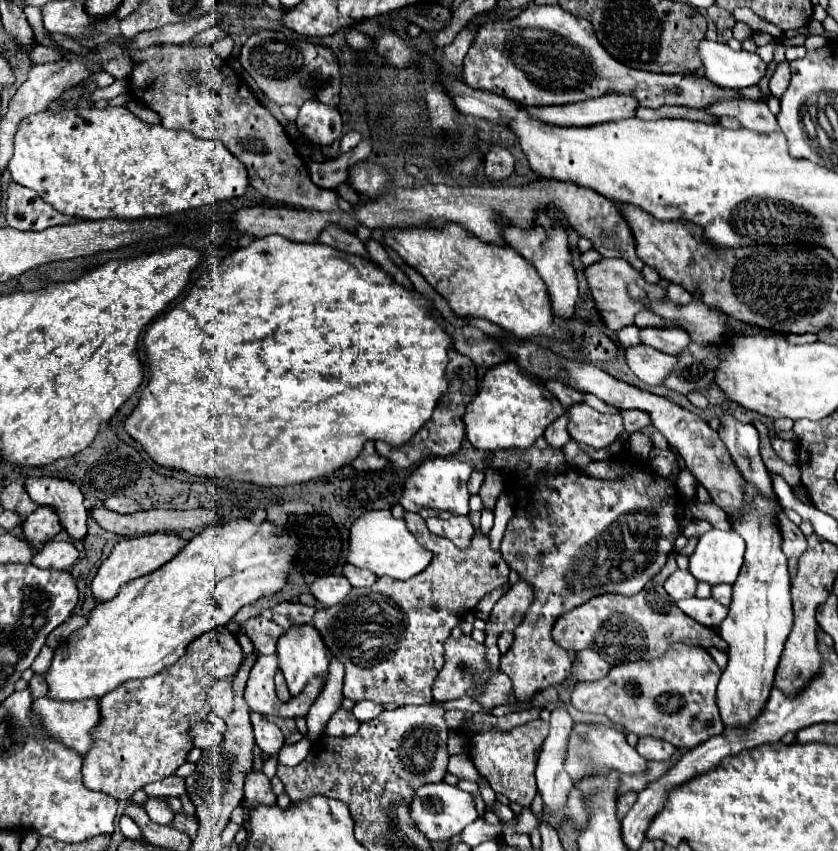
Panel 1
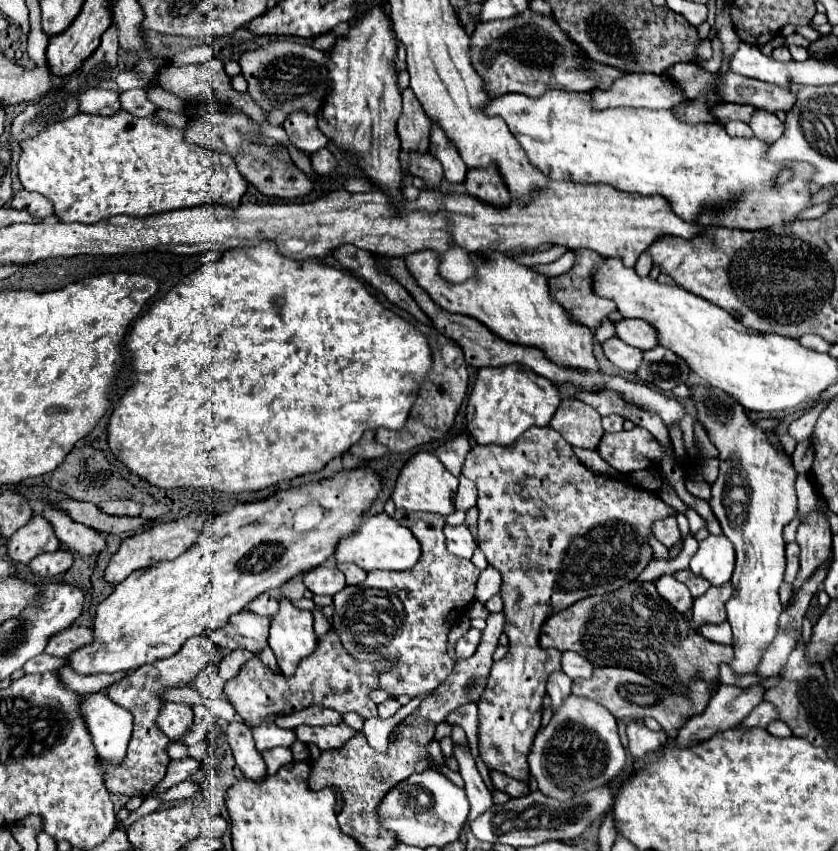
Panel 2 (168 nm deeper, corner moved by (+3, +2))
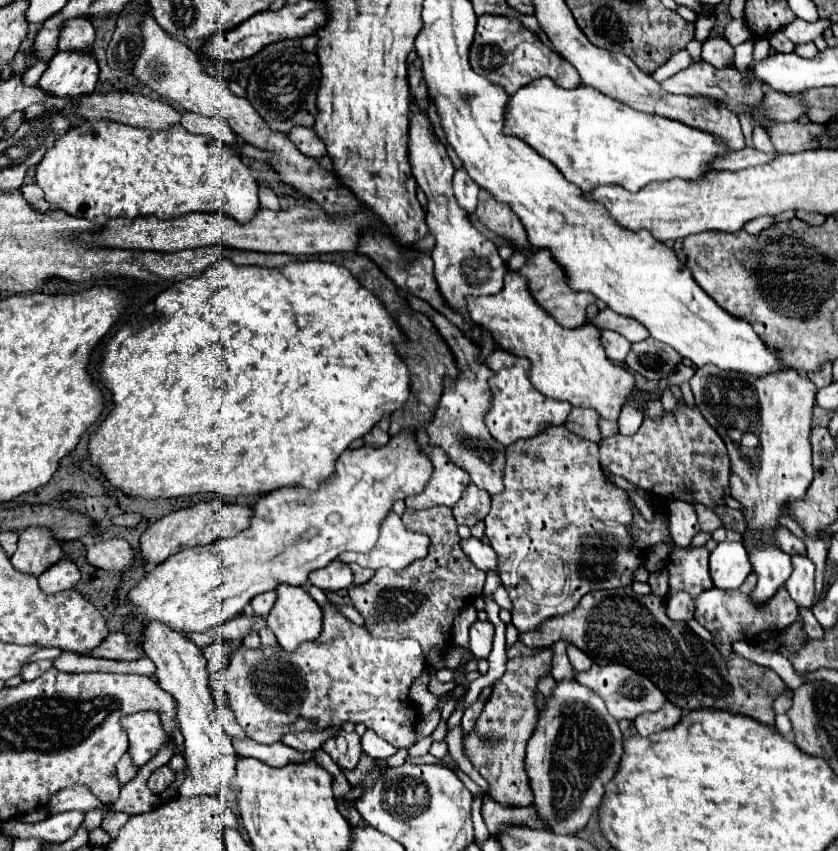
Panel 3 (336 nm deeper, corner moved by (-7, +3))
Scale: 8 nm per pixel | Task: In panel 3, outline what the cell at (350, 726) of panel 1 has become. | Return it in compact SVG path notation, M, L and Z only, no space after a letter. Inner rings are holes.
M353 731L353 733L345 733L343 735L347 741L347 750L339 751L337 749L337 739L331 737L327 739L327 743L323 743L323 751L331 755L331 759L341 767L341 769L355 769L355 765L359 763L361 757L361 737Z

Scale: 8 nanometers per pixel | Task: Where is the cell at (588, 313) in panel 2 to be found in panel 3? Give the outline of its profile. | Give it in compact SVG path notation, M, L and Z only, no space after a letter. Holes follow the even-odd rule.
M541 249L533 255L527 257L527 263L517 271L521 273L525 279L527 279L527 289L529 293L535 297L535 303L547 311L561 327L581 327L585 325L585 319L587 319L587 313L585 313L585 307L595 303L597 299L591 295L591 293L583 293L583 291L573 291L567 281L565 281L565 273L563 269L551 259L549 251Z

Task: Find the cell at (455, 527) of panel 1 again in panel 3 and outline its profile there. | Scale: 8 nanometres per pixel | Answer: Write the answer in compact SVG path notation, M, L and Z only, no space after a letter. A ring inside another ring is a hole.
M471 537L471 539L461 541L461 547L467 553L467 557L473 561L475 567L479 567L485 573L495 571L499 575L499 569L497 569L497 553L493 551L493 547L489 543Z

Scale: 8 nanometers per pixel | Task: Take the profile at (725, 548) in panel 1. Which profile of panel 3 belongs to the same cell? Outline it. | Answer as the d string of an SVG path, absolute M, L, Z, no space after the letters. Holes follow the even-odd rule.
M719 543L711 553L709 571L717 589L739 589L751 573L749 555L743 543Z

